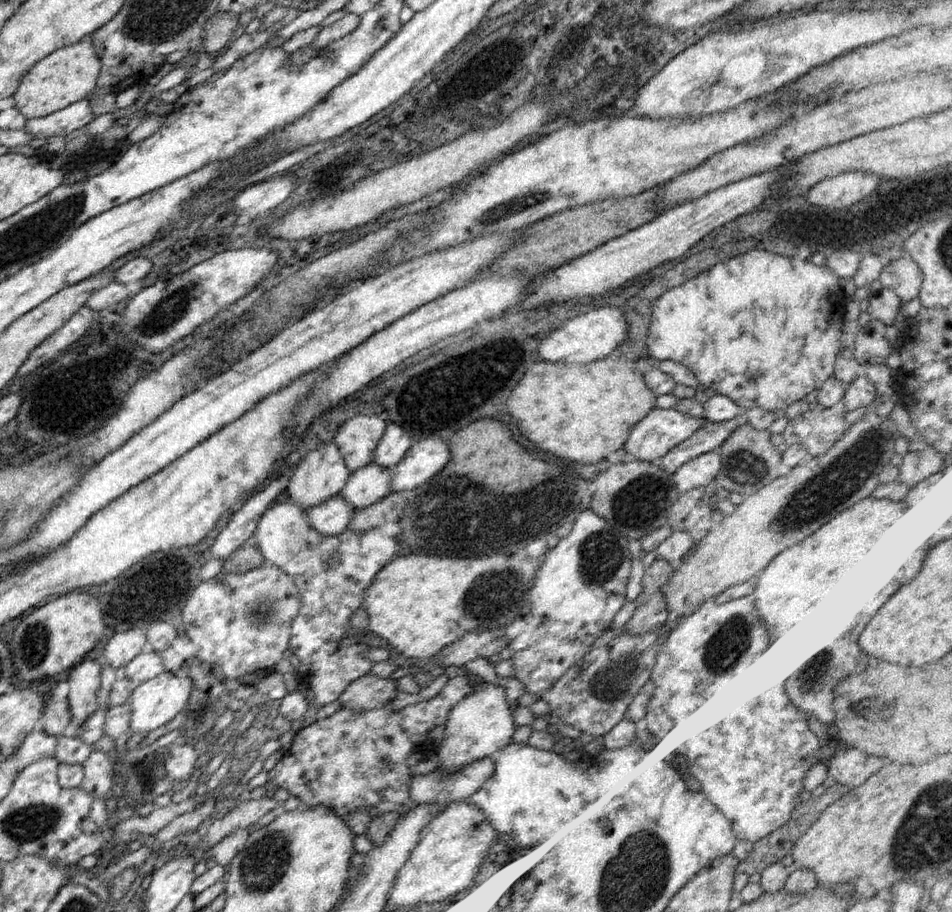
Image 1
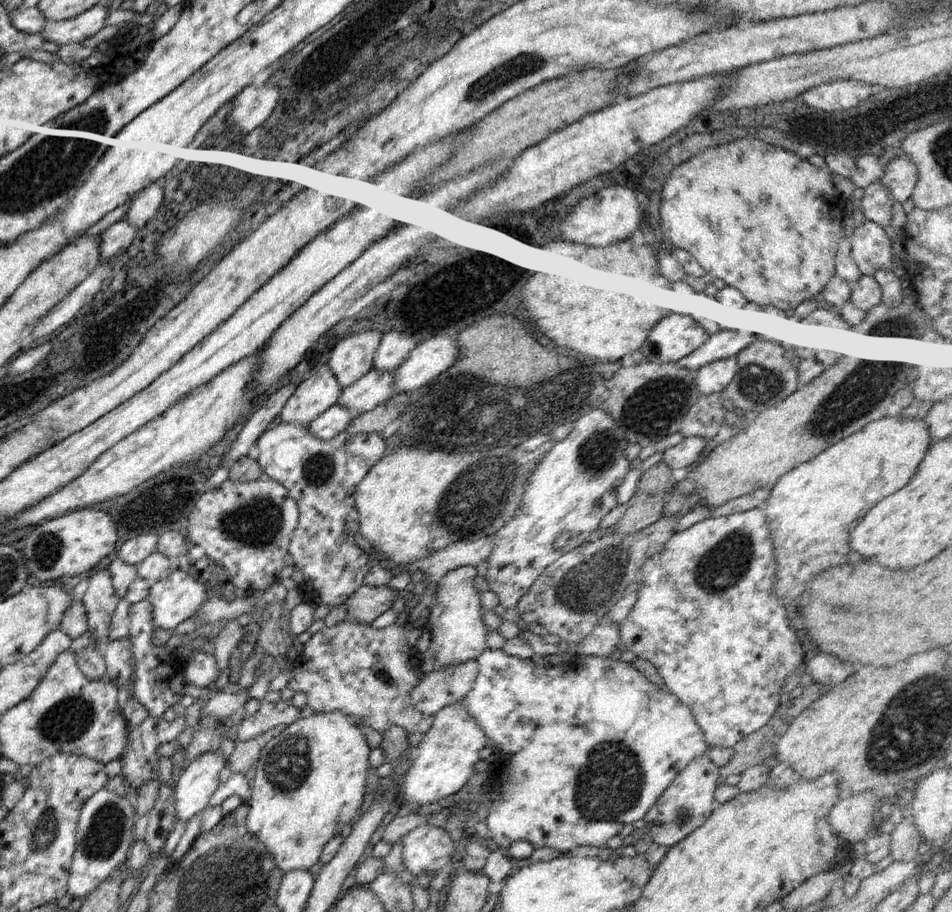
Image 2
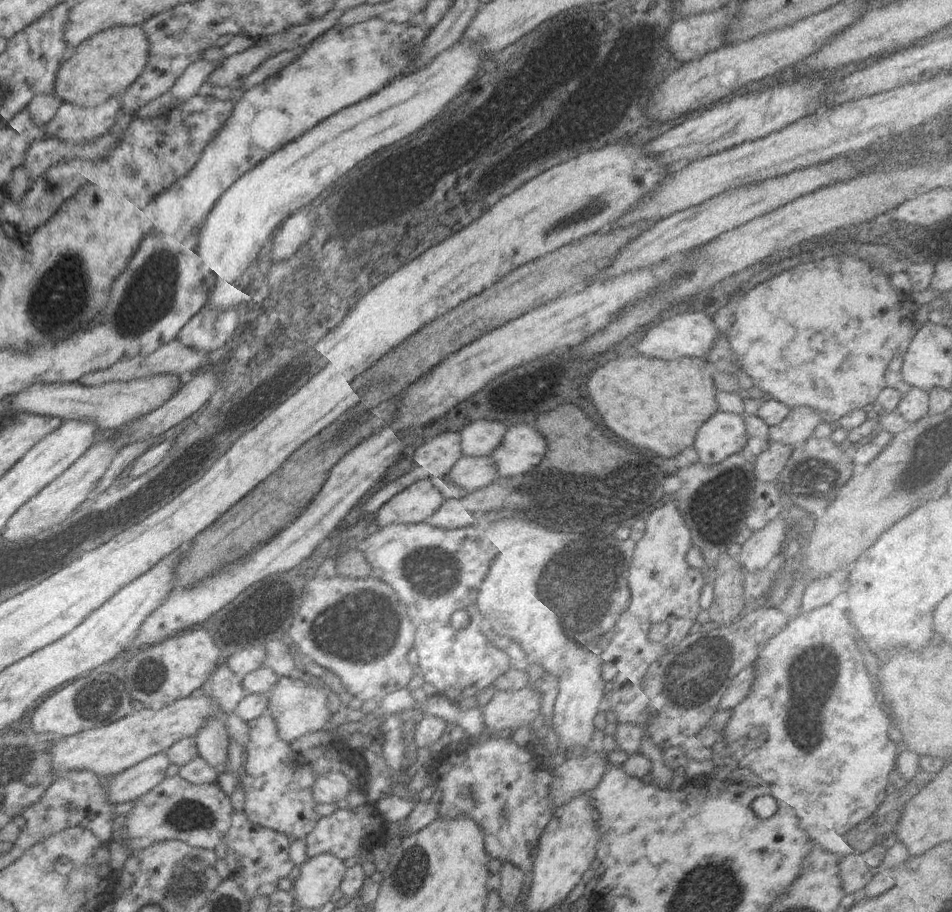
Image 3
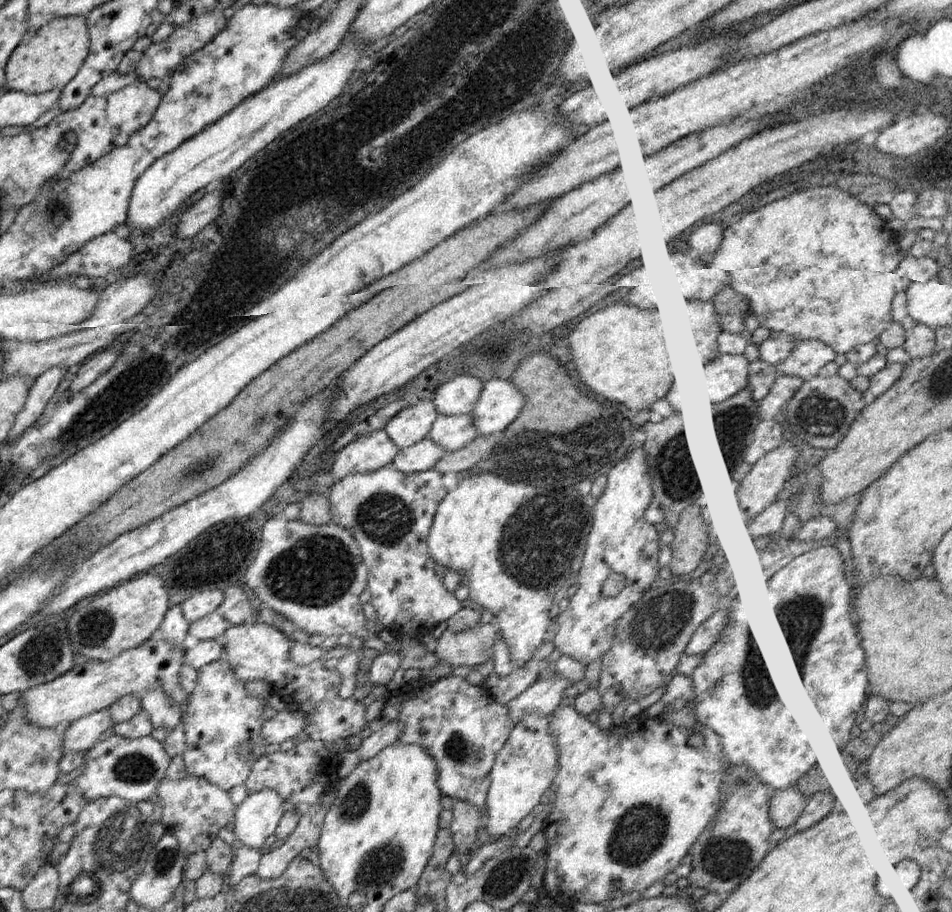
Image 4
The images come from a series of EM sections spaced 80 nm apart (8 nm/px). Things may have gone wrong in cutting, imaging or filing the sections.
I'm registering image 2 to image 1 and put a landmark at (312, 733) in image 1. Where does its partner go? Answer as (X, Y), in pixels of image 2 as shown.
(314, 644)

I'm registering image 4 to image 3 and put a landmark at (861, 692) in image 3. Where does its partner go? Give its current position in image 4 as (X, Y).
(842, 632)

